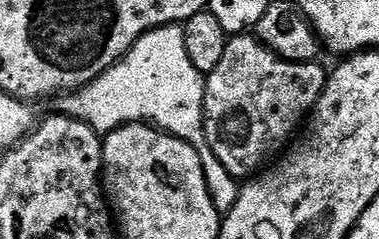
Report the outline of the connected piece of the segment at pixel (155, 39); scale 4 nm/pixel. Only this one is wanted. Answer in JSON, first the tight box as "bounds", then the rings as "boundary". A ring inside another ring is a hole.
{"bounds":[55,24,241,214],"boundary":[[[167,24],[161,28],[150,30],[134,42],[134,46],[129,50],[118,63],[110,66],[94,82],[90,82],[84,88],[79,88],[77,92],[65,92],[55,101],[55,111],[61,116],[69,116],[86,126],[90,126],[95,132],[107,134],[113,132],[115,128],[122,127],[123,124],[150,124],[168,132],[171,136],[177,136],[179,140],[185,140],[202,158],[202,170],[206,174],[206,182],[210,190],[210,198],[214,206],[221,214],[228,212],[234,206],[238,198],[241,185],[237,177],[232,176],[222,162],[210,150],[208,143],[204,141],[204,82],[205,73],[194,70],[194,62],[190,62],[190,54],[186,54],[186,38],[184,29],[179,24]]]}

